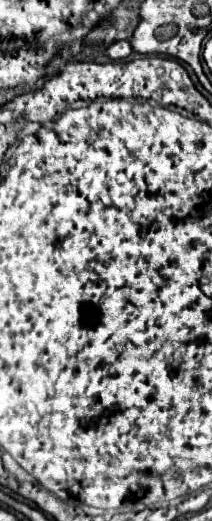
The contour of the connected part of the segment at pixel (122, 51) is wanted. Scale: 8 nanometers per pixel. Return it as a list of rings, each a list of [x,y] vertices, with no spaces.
[[[116,41],[116,43],[112,43],[110,47],[108,47],[108,57],[110,59],[124,59],[124,57],[128,57],[130,53],[132,53],[132,45],[130,45],[130,41]]]

